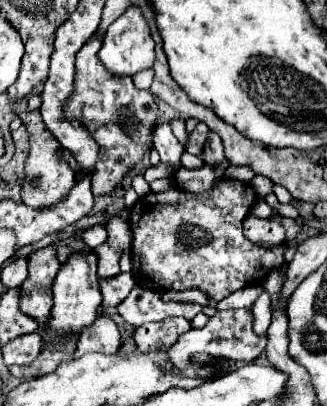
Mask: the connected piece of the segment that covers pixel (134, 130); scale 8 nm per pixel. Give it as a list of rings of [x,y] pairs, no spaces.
[[[92,35],[76,53],[74,93],[64,103],[64,115],[70,119],[80,119],[100,147],[98,161],[90,177],[92,193],[96,197],[110,195],[114,189],[122,187],[124,171],[136,167],[142,161],[142,155],[152,149],[152,137],[158,123],[156,97],[150,91],[136,89],[132,77],[116,77],[108,73],[96,57],[100,45],[100,37]]]

